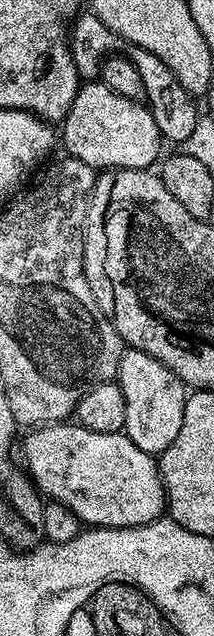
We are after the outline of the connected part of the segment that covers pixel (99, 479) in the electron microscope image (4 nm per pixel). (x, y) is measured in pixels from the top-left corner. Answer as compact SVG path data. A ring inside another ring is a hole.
M60 422L58 424L44 424L30 429L31 432L23 440L23 464L26 475L32 484L39 489L40 493L48 501L63 504L84 525L92 528L136 528L142 524L152 524L154 520L160 519L165 512L165 497L163 494L163 480L159 476L159 465L156 457L151 456L145 450L133 446L133 442L123 432L113 434L101 434L88 428L83 428L78 422Z

